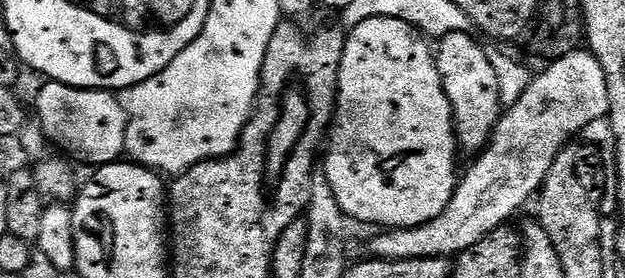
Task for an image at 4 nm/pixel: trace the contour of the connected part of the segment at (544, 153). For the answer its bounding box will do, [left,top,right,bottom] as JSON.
[369,48,609,261]

